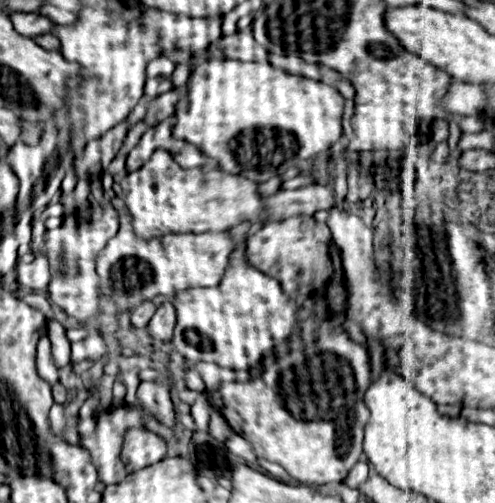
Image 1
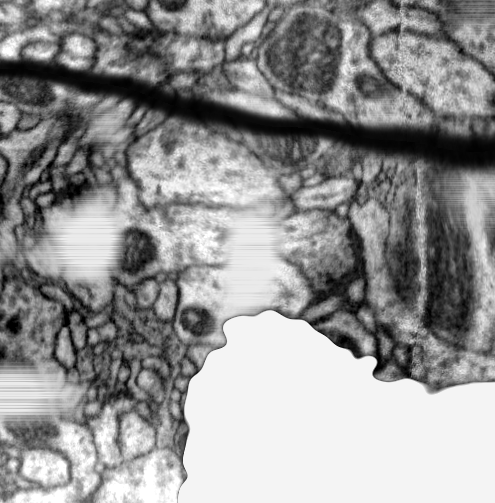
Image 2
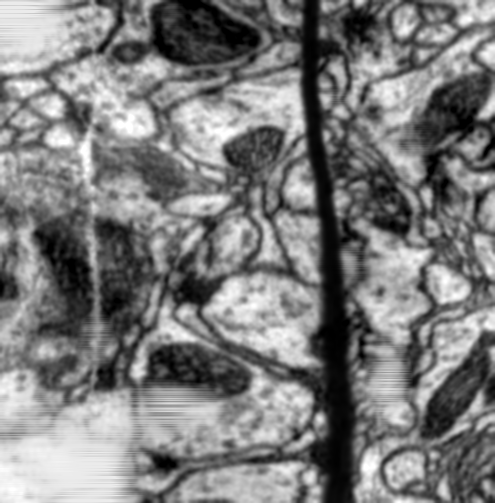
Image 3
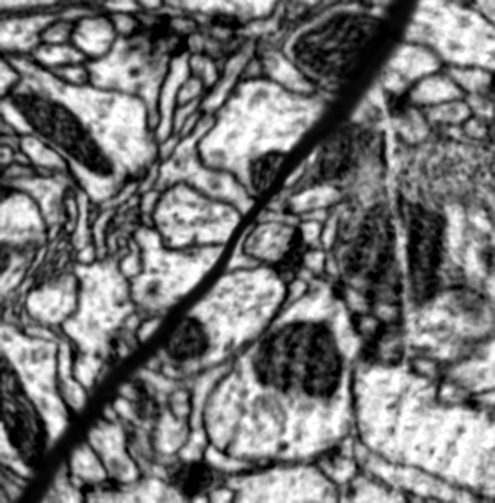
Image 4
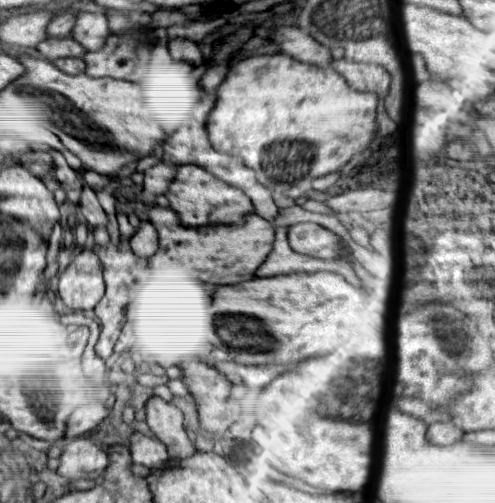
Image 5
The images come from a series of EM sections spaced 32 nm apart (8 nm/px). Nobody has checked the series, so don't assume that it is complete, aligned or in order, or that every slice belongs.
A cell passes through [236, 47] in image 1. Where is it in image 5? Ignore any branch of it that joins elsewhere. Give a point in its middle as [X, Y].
[294, 43]

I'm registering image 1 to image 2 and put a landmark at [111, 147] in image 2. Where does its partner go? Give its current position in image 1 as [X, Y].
[109, 178]

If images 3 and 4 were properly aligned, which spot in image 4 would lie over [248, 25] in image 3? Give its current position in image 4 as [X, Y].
[299, 34]

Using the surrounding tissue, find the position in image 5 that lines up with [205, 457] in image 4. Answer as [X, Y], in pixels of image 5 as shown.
[253, 437]

